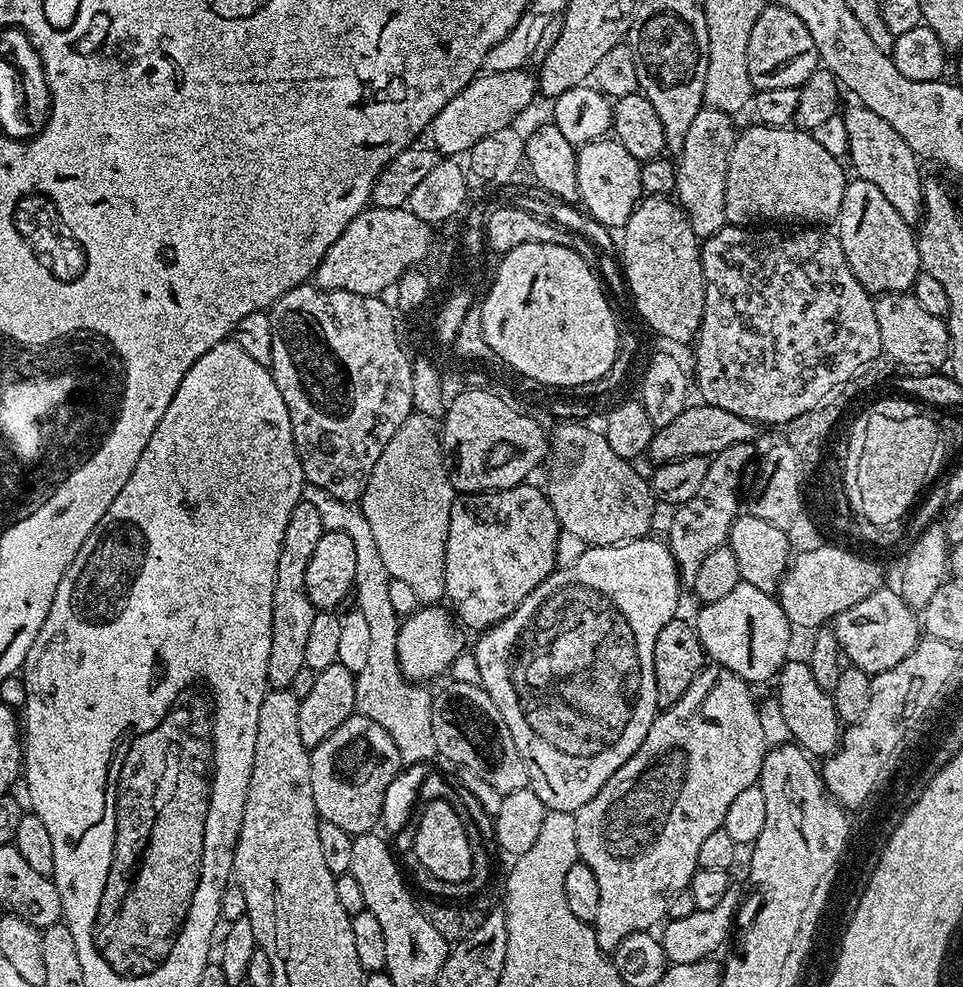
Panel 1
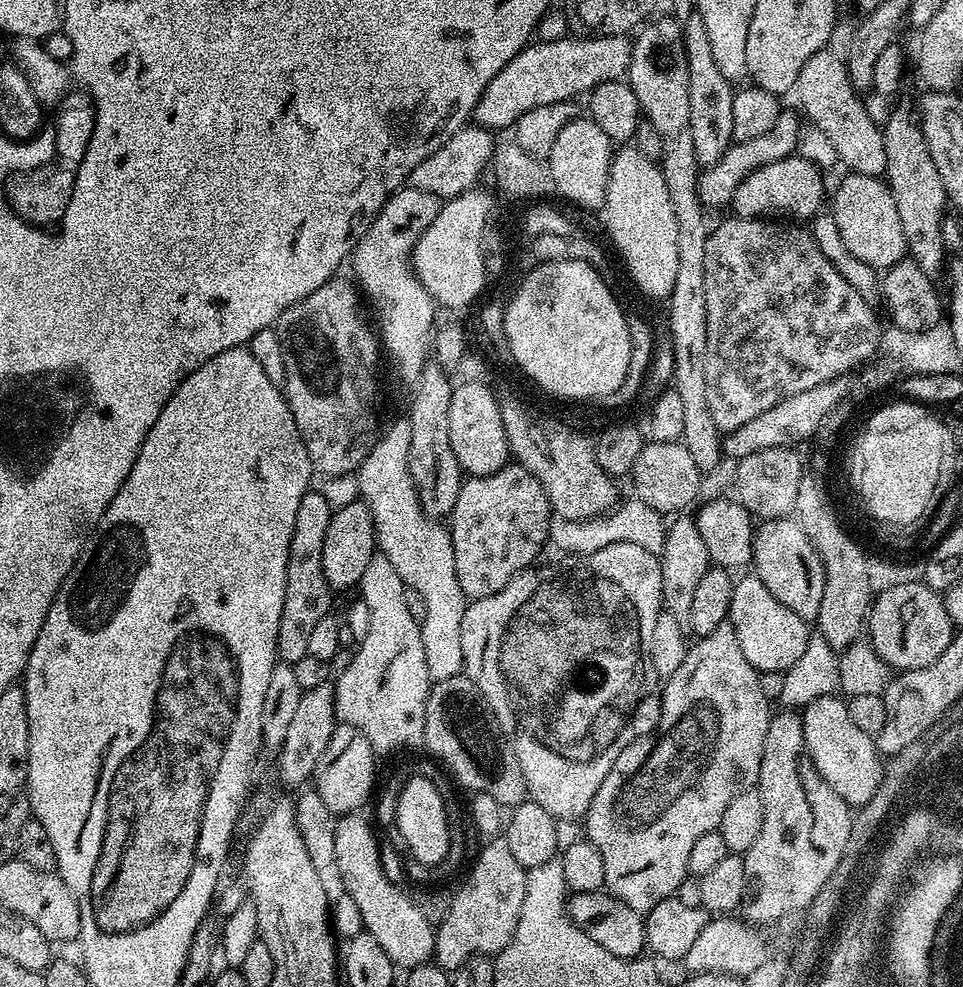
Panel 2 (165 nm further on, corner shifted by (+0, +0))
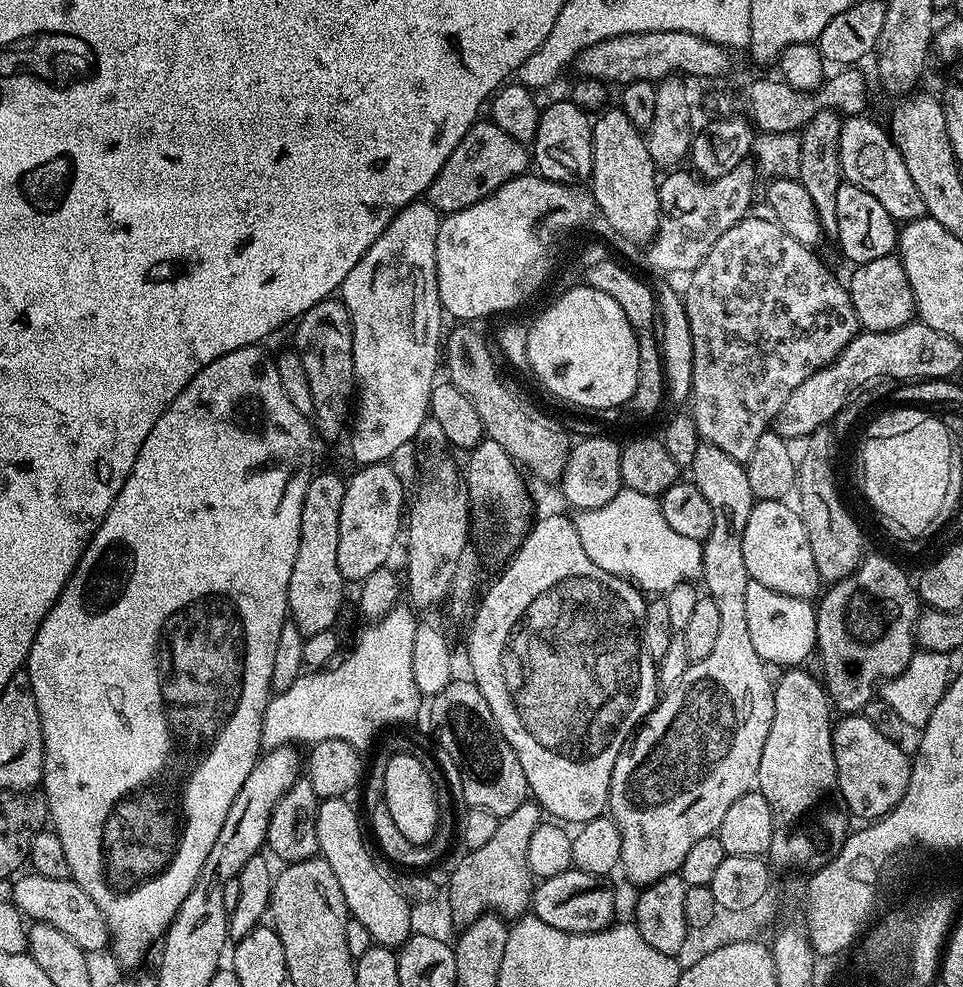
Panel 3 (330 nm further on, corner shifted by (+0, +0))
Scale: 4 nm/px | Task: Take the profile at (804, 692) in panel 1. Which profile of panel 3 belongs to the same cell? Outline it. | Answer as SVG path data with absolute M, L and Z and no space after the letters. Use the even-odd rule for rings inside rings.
M844 714L835 721L832 745L840 783L838 796L853 817L861 816L861 821L871 822L898 806L910 783L912 766L909 753L904 753L897 741L878 734L877 728L863 714Z

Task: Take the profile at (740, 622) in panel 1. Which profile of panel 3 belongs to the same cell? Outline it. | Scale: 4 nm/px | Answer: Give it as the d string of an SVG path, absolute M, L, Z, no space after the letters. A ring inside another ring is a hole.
M749 580L746 586L746 623L754 650L764 659L765 665L800 666L816 647L816 610L812 600L790 598Z

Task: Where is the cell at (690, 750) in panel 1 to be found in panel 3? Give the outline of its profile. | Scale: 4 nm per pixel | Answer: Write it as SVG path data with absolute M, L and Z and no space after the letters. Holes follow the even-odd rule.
M703 442L694 453L690 475L691 483L702 490L702 498L710 504L710 515L714 518L710 534L702 541L702 581L703 591L718 610L718 638L710 655L691 661L680 681L659 697L656 707L618 754L618 762L614 762L607 811L622 838L622 873L630 883L639 886L647 886L664 876L679 873L682 858L686 858L690 846L694 846L698 838L717 835L726 810L730 810L731 804L738 802L742 794L753 791L758 762L762 762L762 746L766 746L766 734L770 734L770 722L774 718L774 680L768 677L769 669L764 659L758 650L754 650L746 623L746 586L749 579L742 554L742 534L746 531L746 522L754 503L750 478L746 478L744 465L730 458L730 454L718 450L718 446Z

